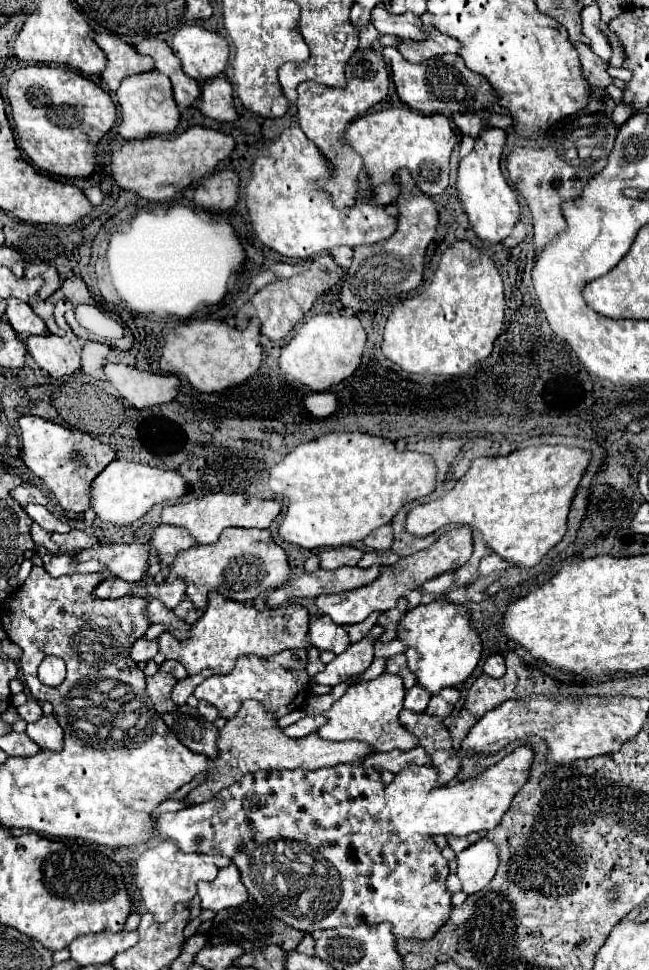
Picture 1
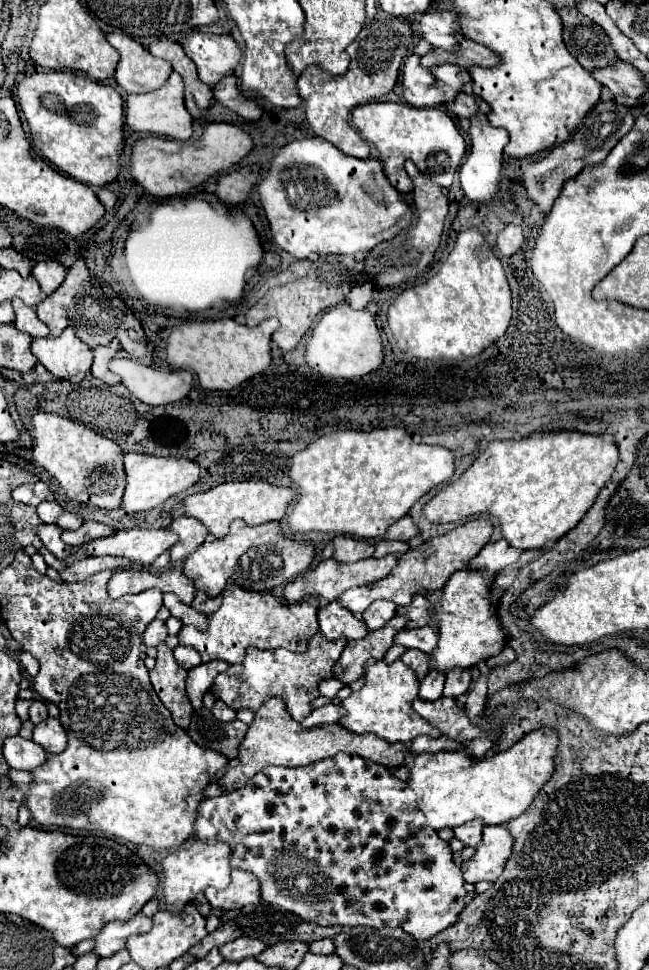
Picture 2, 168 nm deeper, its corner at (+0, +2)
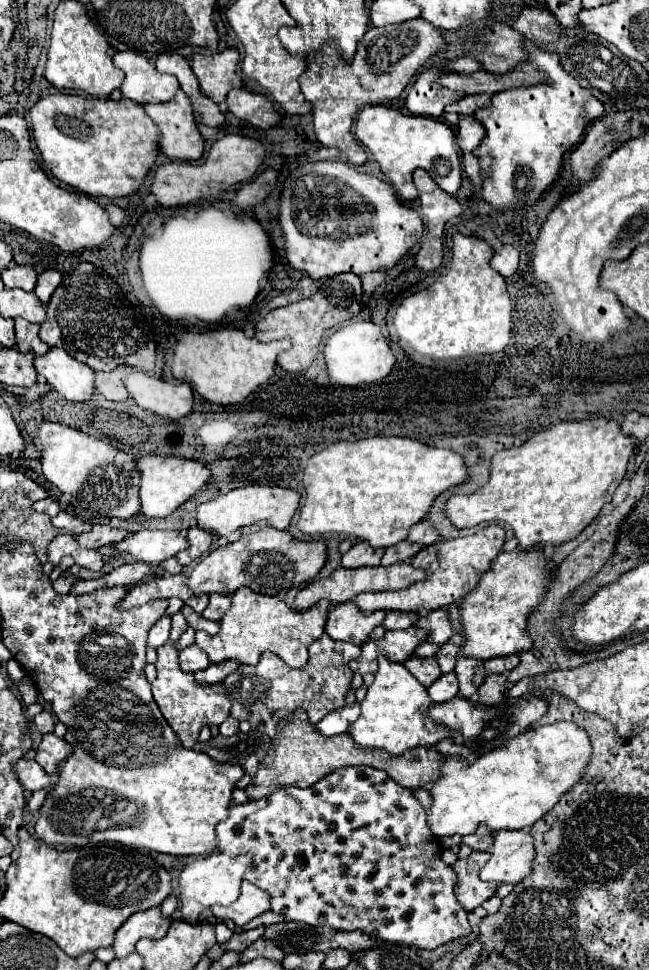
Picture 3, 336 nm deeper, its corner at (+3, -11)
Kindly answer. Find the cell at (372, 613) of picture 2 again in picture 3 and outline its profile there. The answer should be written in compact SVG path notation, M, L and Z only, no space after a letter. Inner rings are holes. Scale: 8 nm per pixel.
M393 610L393 612L387 612L385 620L383 620L383 626L387 630L399 630L399 628L411 628L417 624L417 620L421 618L421 614L407 614L407 612L399 612L399 610Z

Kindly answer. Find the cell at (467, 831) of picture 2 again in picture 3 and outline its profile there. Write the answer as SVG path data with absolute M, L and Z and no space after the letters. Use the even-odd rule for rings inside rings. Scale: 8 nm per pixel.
M479 826L475 834L463 836L463 844L471 846L473 850L489 850L493 844L493 832L487 826Z

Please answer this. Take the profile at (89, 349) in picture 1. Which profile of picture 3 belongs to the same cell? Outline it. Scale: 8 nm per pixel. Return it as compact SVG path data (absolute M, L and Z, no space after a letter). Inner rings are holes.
M119 366L115 368L113 372L97 372L95 374L95 388L97 392L101 392L107 400L127 400L129 394L127 394L127 388L123 386L123 370L125 366Z

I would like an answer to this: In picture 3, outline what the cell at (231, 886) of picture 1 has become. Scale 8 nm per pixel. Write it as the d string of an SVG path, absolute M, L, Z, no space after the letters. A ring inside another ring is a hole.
M243 882L243 890L237 902L231 906L213 906L213 914L219 920L231 920L235 926L245 926L255 916L271 910L271 896L251 882Z

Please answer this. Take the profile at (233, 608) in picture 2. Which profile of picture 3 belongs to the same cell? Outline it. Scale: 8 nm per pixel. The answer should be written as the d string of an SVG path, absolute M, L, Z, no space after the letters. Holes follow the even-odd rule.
M244 586L235 590L231 599L231 608L220 620L219 634L209 636L205 632L197 632L195 636L197 646L209 654L211 662L239 660L241 664L257 664L261 654L271 650L291 668L301 668L307 662L309 644L325 632L331 606L329 600L323 600L309 610L295 610L287 606L279 596L255 593Z

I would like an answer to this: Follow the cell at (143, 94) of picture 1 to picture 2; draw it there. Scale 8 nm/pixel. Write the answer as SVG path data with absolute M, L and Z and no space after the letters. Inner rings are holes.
M172 73L168 81L150 93L126 95L126 127L136 133L150 133L160 137L172 137L186 141L192 135L192 117L184 107L184 83L178 73Z

